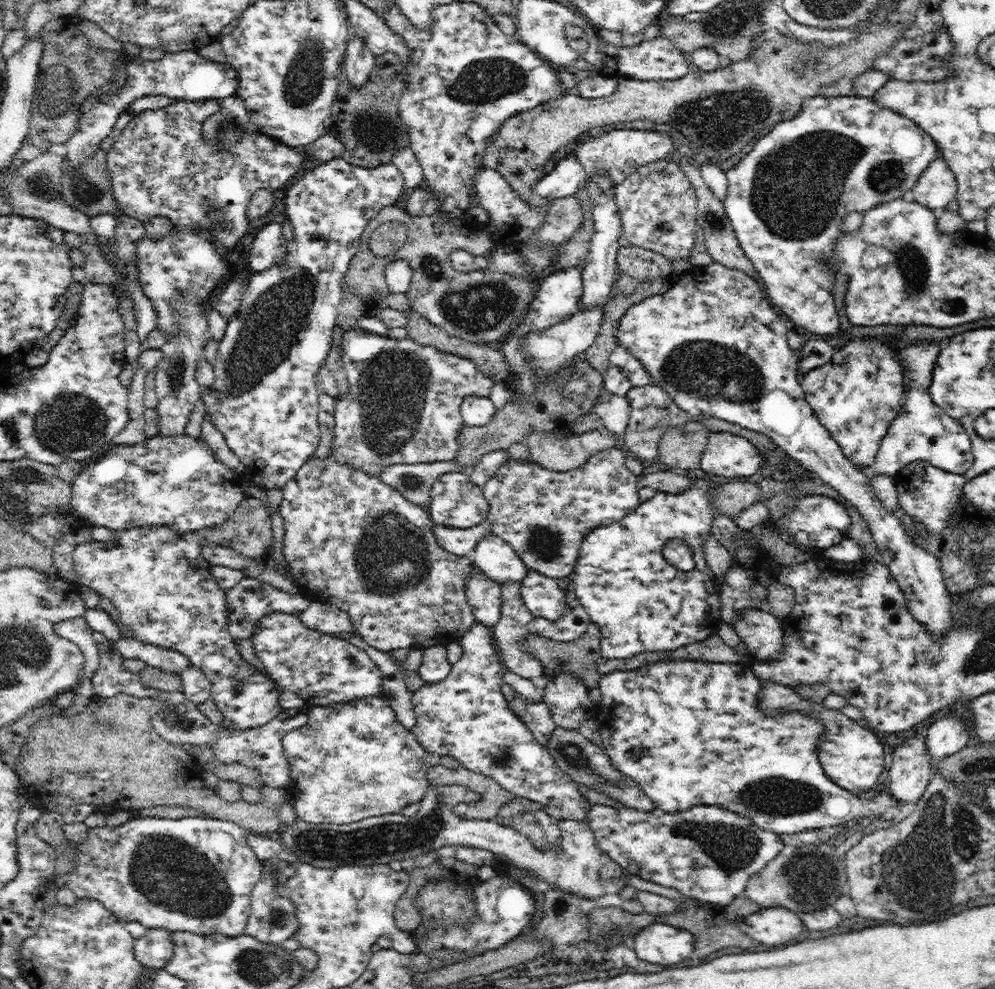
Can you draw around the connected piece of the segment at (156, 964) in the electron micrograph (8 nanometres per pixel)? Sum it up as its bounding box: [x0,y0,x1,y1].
[133,928,174,969]

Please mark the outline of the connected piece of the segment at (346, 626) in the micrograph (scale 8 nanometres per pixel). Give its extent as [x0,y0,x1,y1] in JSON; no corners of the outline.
[302,601,355,636]

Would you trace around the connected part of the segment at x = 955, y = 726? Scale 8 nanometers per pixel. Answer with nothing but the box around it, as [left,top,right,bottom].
[925,715,973,759]

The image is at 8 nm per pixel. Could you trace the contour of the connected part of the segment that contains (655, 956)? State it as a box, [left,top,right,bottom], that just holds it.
[634,922,694,964]

